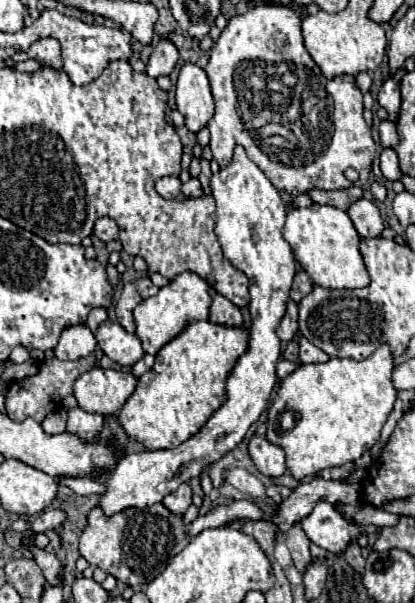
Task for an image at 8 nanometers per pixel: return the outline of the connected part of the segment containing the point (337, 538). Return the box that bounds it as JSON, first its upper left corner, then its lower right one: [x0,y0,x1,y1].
[299,502,375,554]

